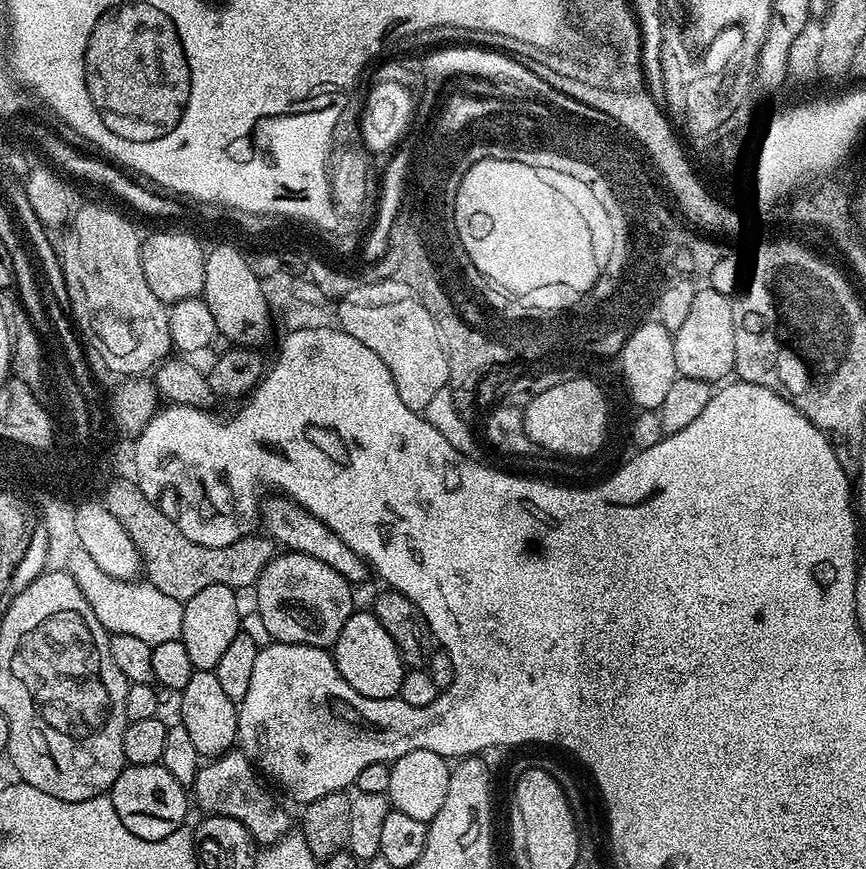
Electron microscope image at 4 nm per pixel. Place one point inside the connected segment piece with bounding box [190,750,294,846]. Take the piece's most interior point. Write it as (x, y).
(227, 785)

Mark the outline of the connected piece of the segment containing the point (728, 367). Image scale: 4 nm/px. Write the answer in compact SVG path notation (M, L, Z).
M710 286L701 287L688 304L688 313L672 337L679 375L709 382L723 381L734 372L734 318L732 300Z

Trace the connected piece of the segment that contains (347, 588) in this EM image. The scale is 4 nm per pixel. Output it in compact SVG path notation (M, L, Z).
M284 550L275 556L256 580L255 592L255 611L260 613L273 641L282 644L331 649L354 611L353 585L338 570L326 566L326 562L318 562L318 558L301 552Z

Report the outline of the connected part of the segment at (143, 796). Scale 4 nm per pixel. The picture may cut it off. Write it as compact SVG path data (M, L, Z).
M161 763L125 766L112 783L110 795L114 810L118 810L118 818L122 818L122 826L138 838L161 840L174 834L174 830L185 827L188 804L190 808L189 793L185 785L180 784L178 778L174 778L174 774L170 774L170 770L166 770Z

